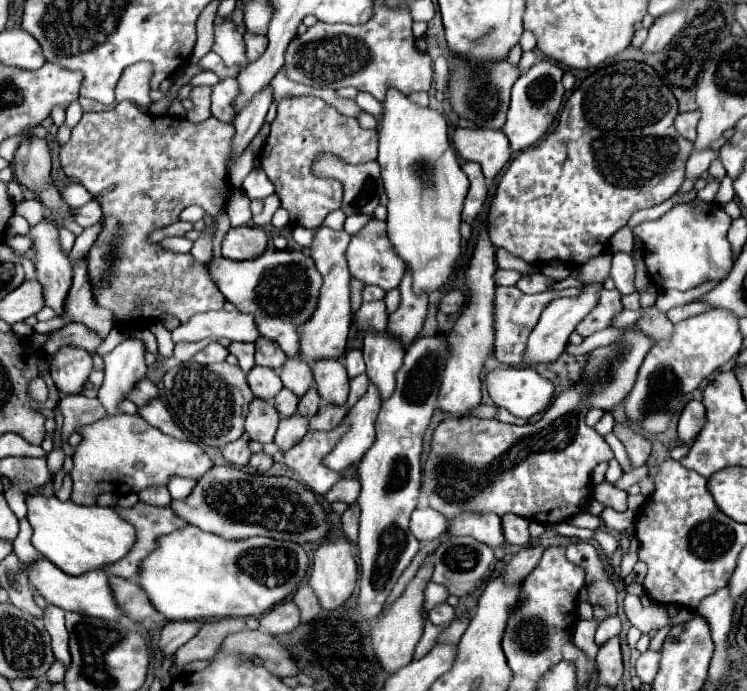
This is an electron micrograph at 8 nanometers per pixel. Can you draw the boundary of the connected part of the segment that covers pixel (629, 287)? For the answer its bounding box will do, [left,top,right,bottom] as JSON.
[611,251,635,295]

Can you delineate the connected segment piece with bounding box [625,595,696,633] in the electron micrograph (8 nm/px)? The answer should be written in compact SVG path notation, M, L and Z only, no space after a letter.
M627 595L625 597L625 613L627 619L641 631L641 633L649 633L653 629L661 629L665 625L676 625L684 623L695 617L696 613L688 608L682 607L675 617L669 617L665 607L659 605L651 605L651 609L645 609L639 601L639 597Z

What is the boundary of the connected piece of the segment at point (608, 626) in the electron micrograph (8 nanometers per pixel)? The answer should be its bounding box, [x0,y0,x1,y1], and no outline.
[595,615,621,645]

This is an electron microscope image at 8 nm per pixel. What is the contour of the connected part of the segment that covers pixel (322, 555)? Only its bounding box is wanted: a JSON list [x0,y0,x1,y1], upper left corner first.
[309,537,357,611]

